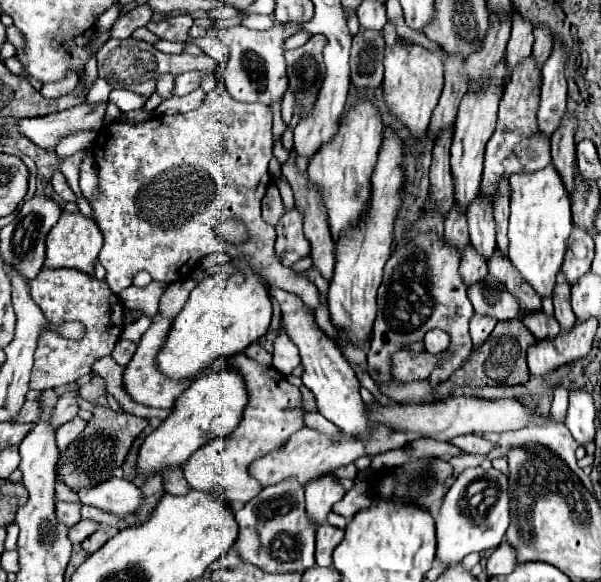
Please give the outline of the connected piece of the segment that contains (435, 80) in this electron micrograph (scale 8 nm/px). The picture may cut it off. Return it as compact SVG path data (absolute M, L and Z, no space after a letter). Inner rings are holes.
M388 21L382 29L384 41L386 41L386 55L384 55L384 95L386 105L404 121L404 125L410 129L414 139L420 139L430 123L432 111L438 103L438 97L442 93L442 53L430 51L416 43L404 43L398 39L396 25Z

